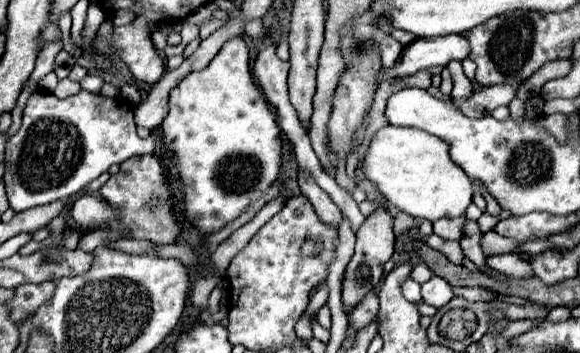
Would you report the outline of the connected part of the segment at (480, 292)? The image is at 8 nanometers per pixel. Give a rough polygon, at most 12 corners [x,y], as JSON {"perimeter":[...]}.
{"perimeter":[[454,288],[454,294],[468,300],[496,300],[484,288]]}

